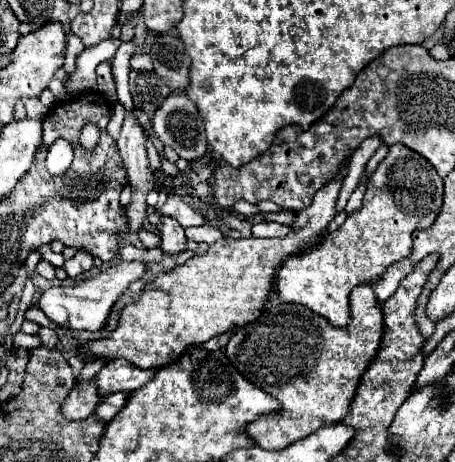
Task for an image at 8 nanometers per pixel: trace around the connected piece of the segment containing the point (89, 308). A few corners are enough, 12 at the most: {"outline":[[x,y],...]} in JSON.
{"outline":[[118,261],[72,287],[52,287],[40,309],[62,329],[100,331],[112,305],[146,273]]}

